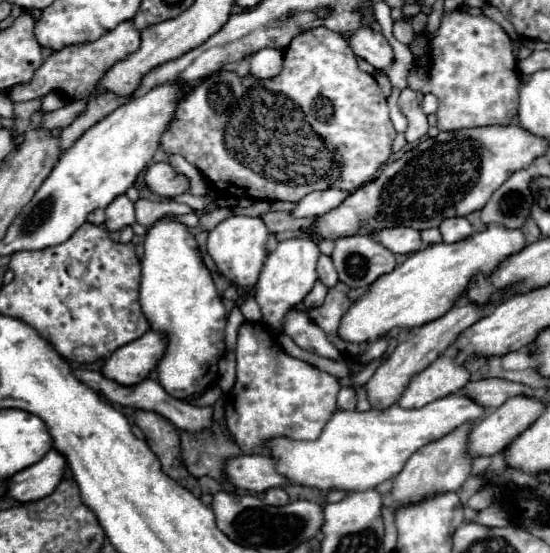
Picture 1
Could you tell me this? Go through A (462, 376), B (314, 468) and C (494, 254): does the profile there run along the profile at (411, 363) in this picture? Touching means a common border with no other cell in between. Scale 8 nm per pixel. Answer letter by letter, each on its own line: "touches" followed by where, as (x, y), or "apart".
A: touches (416, 374)
B: touches (383, 409)
C: touches (434, 318)

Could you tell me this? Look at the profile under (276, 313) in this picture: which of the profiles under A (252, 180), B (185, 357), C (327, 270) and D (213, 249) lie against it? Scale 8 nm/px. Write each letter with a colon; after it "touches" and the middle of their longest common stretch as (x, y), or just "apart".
A: apart
B: apart
C: touches (316, 266)
D: touches (261, 269)

